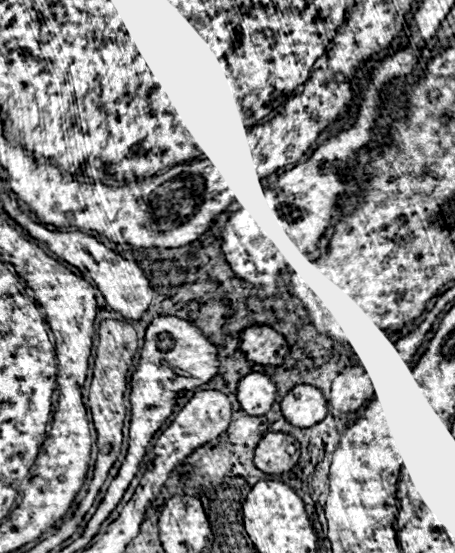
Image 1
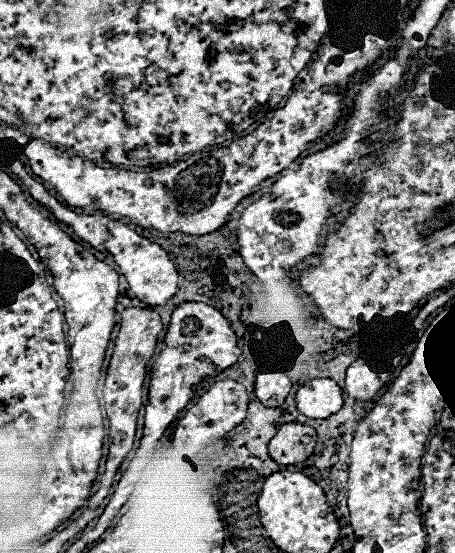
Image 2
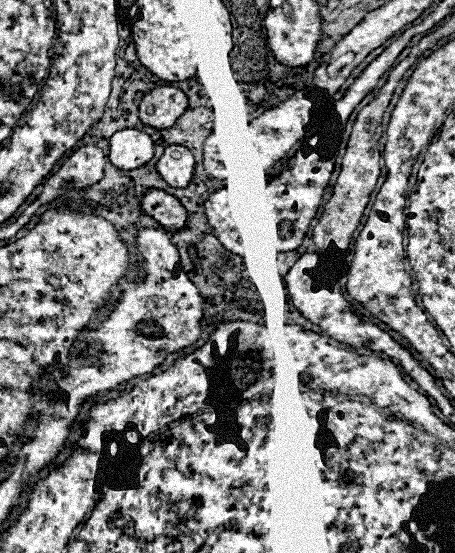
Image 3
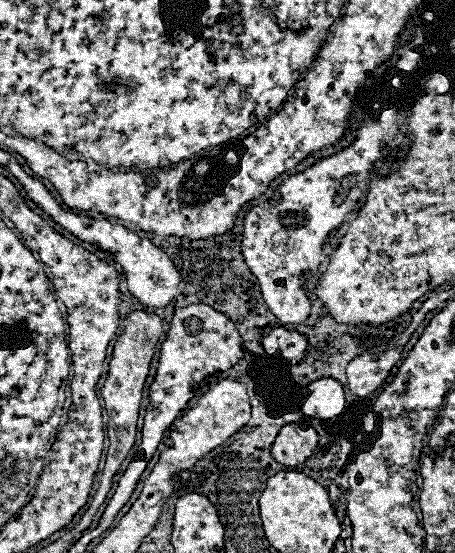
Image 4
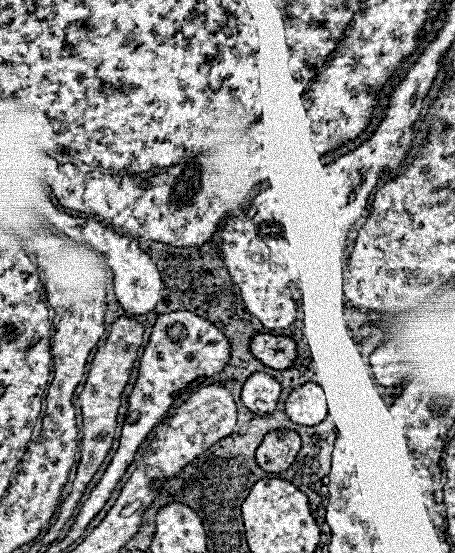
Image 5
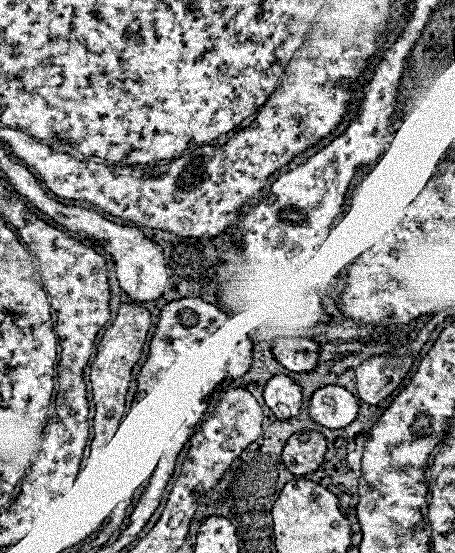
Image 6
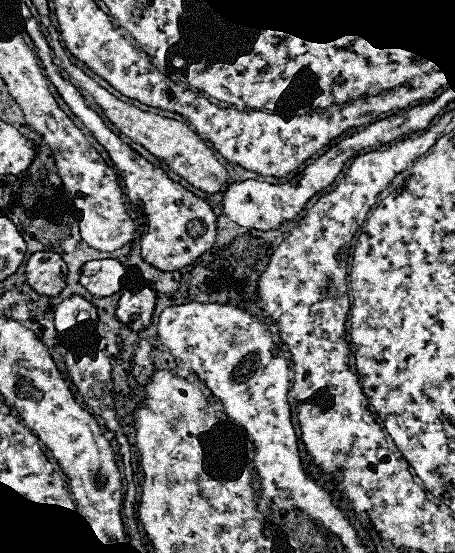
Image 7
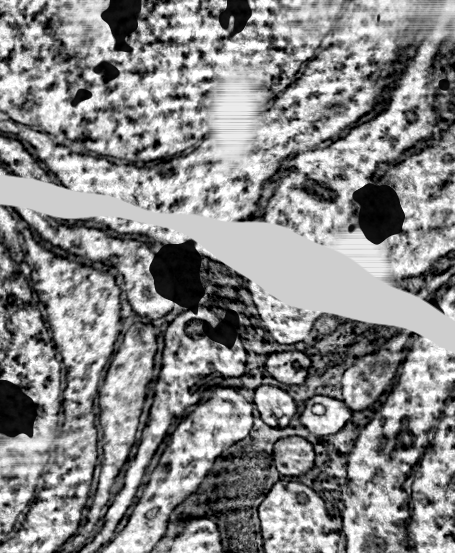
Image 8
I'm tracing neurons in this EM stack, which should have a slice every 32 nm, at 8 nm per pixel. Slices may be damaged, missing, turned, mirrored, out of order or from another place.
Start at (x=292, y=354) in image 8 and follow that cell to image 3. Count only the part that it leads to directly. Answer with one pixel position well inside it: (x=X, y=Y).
(x=162, y=206)

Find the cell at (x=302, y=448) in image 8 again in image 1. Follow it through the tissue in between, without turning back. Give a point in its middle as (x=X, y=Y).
(x=271, y=457)

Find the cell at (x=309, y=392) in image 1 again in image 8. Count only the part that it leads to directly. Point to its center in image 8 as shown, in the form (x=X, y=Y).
(x=336, y=414)

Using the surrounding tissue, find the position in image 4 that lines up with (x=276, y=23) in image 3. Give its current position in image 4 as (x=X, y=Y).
(x=211, y=533)

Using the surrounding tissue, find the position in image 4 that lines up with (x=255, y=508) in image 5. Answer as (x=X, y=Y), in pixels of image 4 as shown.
(x=273, y=501)

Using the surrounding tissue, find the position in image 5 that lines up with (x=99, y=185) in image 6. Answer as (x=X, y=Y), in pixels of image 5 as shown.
(x=103, y=196)

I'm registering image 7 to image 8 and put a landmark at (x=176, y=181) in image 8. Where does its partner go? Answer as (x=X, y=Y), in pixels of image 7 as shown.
(x=326, y=259)

